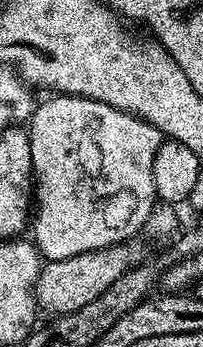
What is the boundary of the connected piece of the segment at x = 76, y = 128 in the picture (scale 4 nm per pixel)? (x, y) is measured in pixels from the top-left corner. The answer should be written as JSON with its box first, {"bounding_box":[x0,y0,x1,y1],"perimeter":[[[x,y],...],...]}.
{"bounding_box":[29,96,164,262],"perimeter":[[[47,96],[40,101],[29,119],[29,148],[31,149],[31,172],[33,175],[33,241],[40,255],[48,262],[65,260],[69,256],[81,256],[81,252],[105,250],[108,246],[116,246],[118,242],[134,239],[138,230],[142,231],[147,224],[147,217],[157,205],[153,188],[153,158],[157,156],[157,148],[164,142],[164,135],[136,114],[126,114],[104,102],[94,102],[91,98],[74,96]]]}

